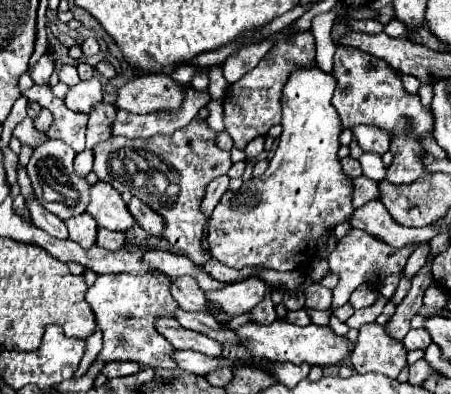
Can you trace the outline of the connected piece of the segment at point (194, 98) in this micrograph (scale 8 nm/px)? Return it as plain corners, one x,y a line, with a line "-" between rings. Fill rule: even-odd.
189,90
189,98
185,98
185,106
177,110
177,114
129,114
125,110
117,110
117,120
113,122
113,136
125,138
153,138
157,134
173,134
179,128
185,128
193,118
197,118
201,106
209,102
207,92

